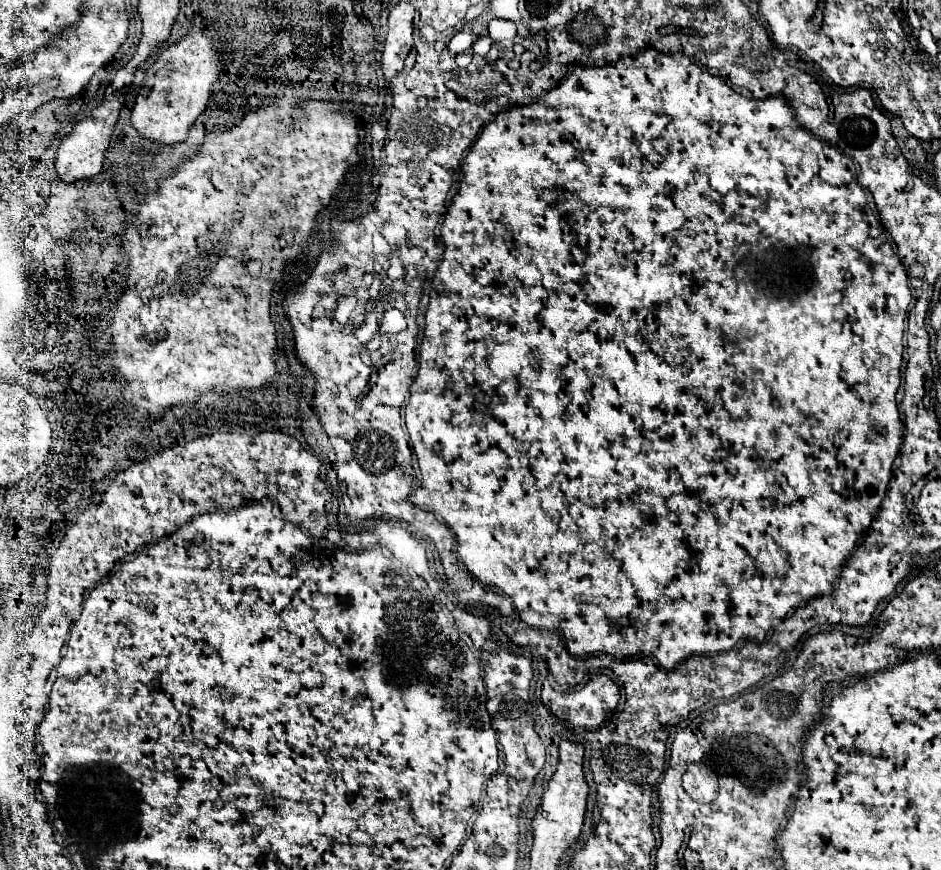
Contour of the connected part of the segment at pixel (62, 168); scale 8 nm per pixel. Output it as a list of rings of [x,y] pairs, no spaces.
[[[109,88],[103,102],[91,110],[89,116],[85,116],[83,120],[79,120],[73,128],[73,132],[69,136],[63,138],[63,142],[59,144],[57,150],[57,174],[63,182],[75,182],[75,180],[83,180],[83,178],[93,178],[95,174],[101,172],[103,166],[103,154],[109,146],[109,136],[113,132],[113,126],[117,122],[119,110],[123,104],[123,94],[119,94],[115,88]]]

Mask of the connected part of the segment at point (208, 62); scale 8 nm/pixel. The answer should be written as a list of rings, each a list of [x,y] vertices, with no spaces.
[[[189,32],[179,42],[161,50],[159,58],[145,70],[143,94],[135,100],[131,114],[133,126],[141,136],[161,144],[175,144],[187,138],[189,126],[205,110],[211,96],[211,86],[219,82],[221,60],[213,46],[213,38],[203,32]]]

